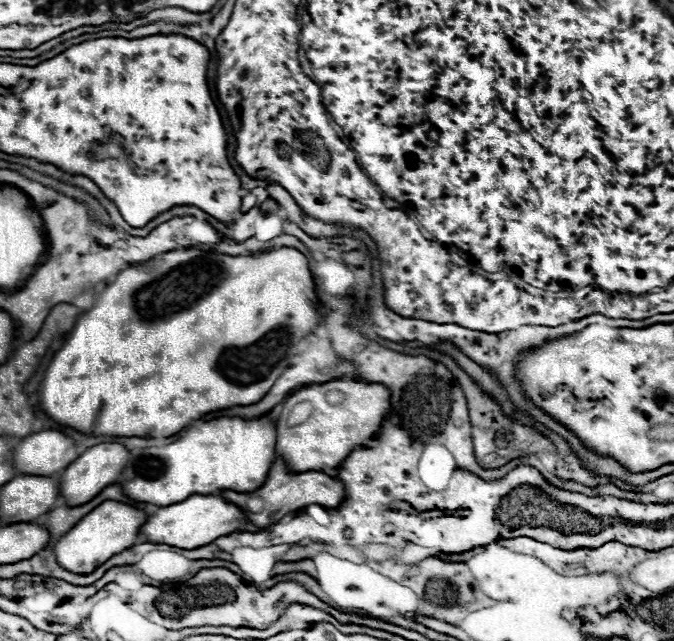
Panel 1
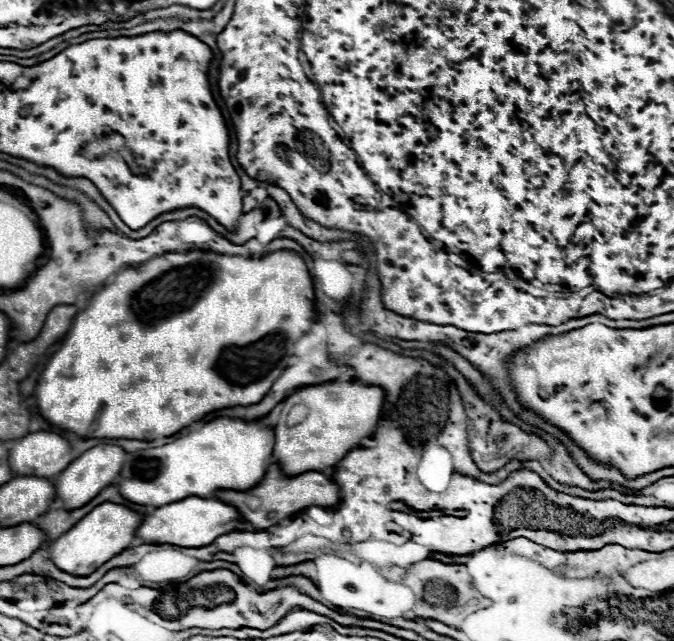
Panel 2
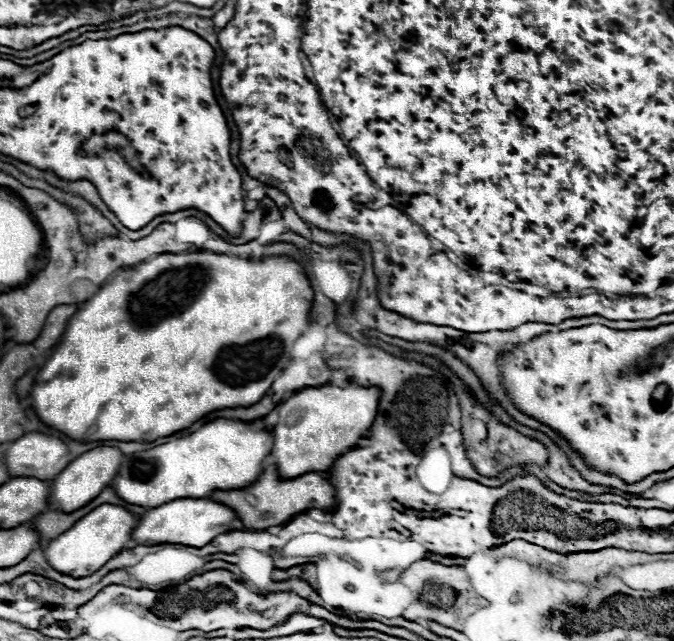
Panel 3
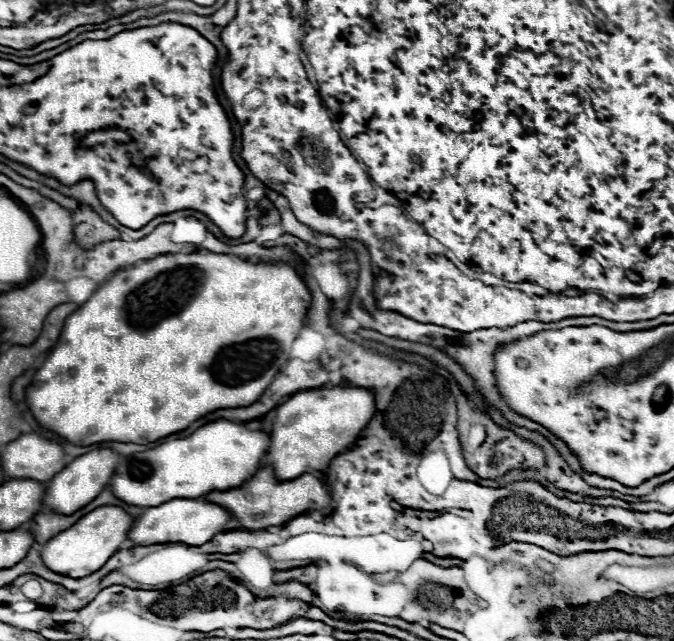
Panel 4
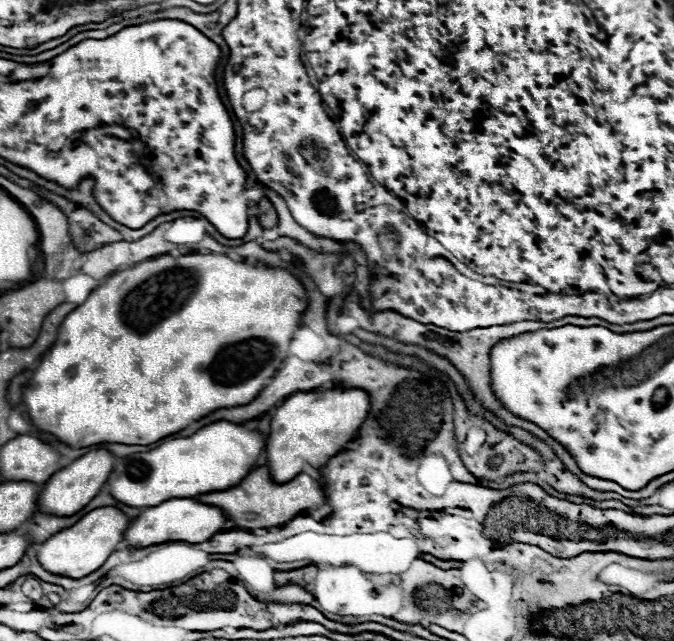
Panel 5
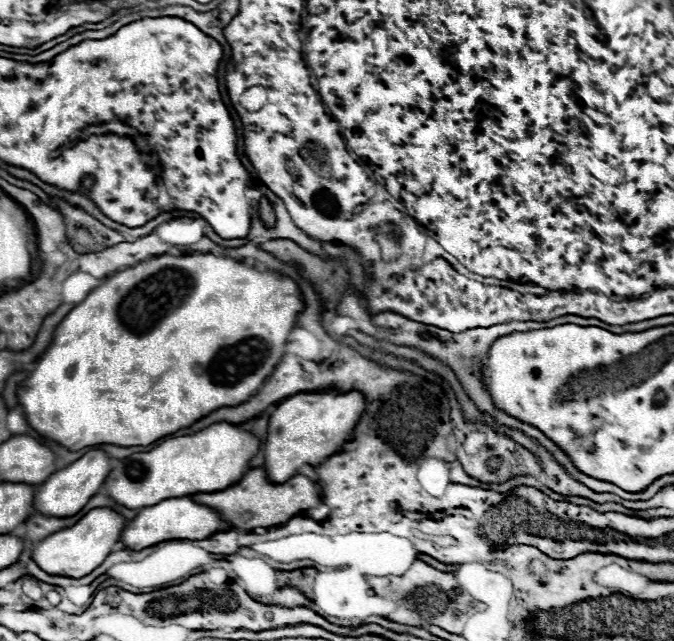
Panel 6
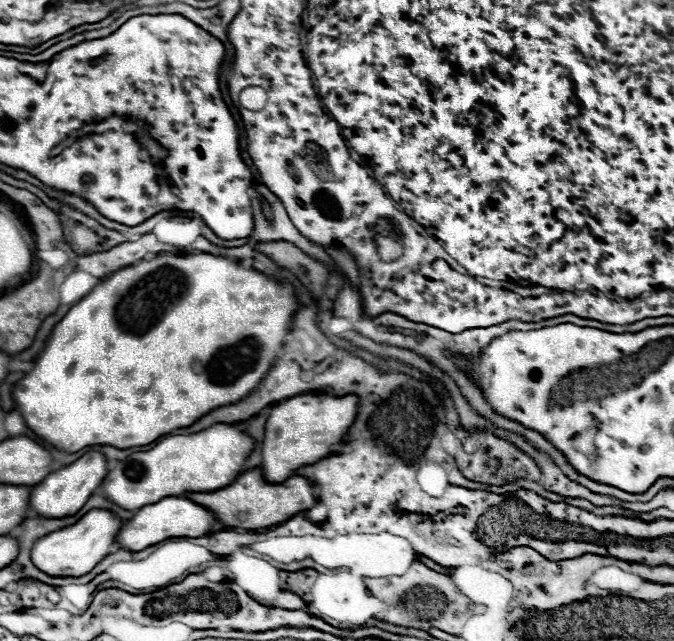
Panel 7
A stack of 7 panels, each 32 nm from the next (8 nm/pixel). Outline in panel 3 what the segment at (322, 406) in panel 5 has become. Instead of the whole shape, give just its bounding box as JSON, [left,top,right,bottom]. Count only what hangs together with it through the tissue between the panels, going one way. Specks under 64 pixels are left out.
[272,384,380,478]

